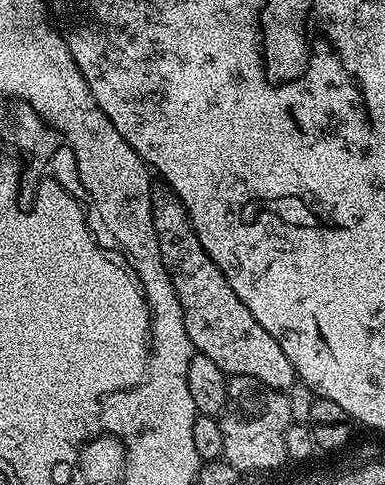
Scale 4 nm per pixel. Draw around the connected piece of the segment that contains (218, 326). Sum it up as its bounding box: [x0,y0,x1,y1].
[152,186,295,392]

